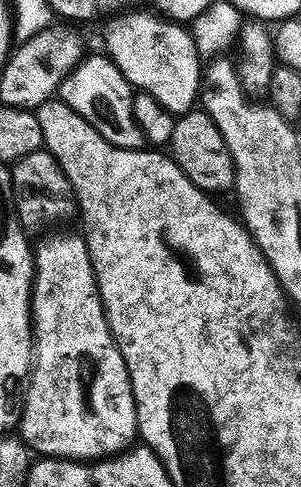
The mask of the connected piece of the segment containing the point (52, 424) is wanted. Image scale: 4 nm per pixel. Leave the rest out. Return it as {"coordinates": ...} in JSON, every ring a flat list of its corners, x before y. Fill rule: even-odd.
{"coordinates":[[80,234,49,235,35,251,35,278,33,281,33,359,32,370,29,372,27,388,29,392,23,395,23,410,20,412,19,434,29,446,30,452,37,457,48,459,71,459,74,461,100,461,128,451,138,438,137,429,137,398,133,392,133,382,129,376,127,365,123,361,123,353,119,353,117,342,109,328,105,316,105,307,101,303,101,294,97,288,97,278,93,272,93,262,89,246]]}

